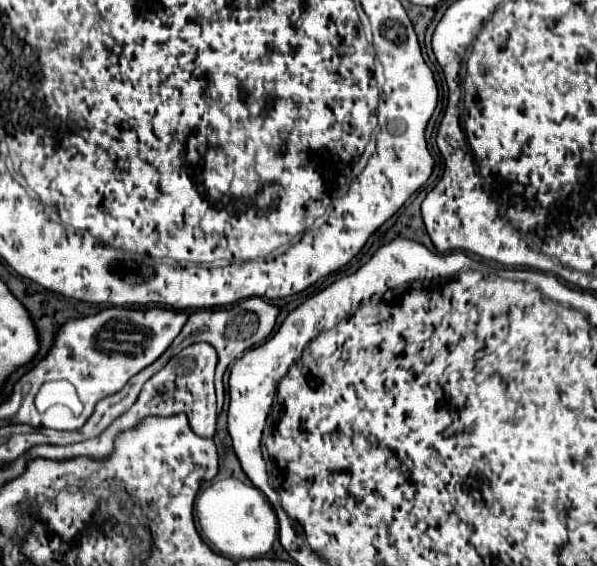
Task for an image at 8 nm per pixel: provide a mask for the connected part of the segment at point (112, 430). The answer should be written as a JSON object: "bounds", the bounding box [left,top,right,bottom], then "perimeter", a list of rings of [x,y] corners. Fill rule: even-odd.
{"bounds":[28,343,218,461],"perimeter":[[[194,343],[186,349],[182,349],[178,355],[174,355],[164,369],[160,369],[142,389],[138,401],[134,403],[134,407],[130,407],[130,411],[126,411],[126,415],[122,415],[122,419],[118,419],[118,423],[112,423],[98,439],[90,439],[90,441],[82,441],[82,443],[74,443],[74,445],[66,445],[66,447],[54,447],[54,445],[42,445],[42,447],[34,447],[28,451],[28,461],[36,459],[36,457],[44,457],[44,459],[54,459],[54,461],[66,461],[66,459],[76,459],[80,455],[90,457],[94,461],[102,461],[108,459],[114,453],[114,439],[124,433],[124,431],[132,431],[134,427],[138,427],[138,423],[142,423],[146,417],[170,417],[176,413],[186,413],[190,427],[196,435],[212,439],[216,433],[216,393],[214,393],[214,371],[216,371],[216,363],[218,363],[218,353],[210,343]]]}

